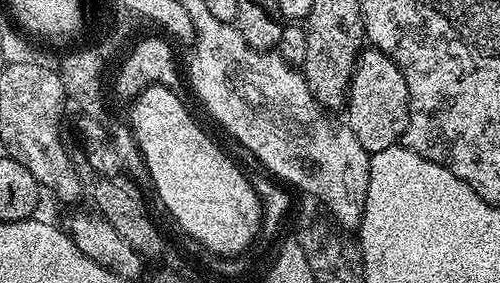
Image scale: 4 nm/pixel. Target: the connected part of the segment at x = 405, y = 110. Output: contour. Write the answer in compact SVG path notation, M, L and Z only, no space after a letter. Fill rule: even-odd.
M363 49L354 66L350 92L346 95L345 125L360 140L367 154L372 155L401 143L410 122L410 93L400 68L383 50Z

